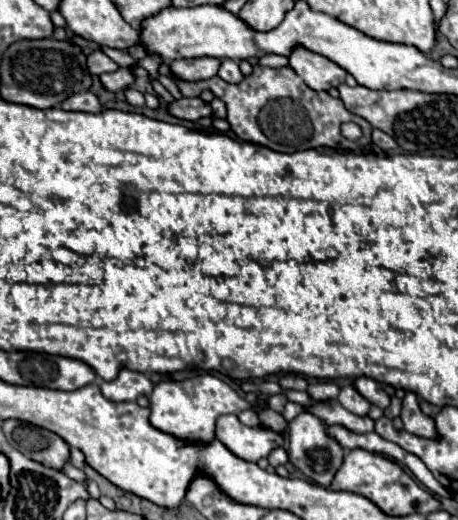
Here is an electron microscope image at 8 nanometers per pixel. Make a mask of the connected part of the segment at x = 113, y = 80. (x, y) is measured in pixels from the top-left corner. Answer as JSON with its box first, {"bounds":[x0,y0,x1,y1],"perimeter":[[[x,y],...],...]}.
{"bounds":[100,68,134,92],"perimeter":[[[118,68],[116,72],[102,74],[102,76],[100,76],[100,82],[102,82],[102,86],[104,86],[108,92],[118,92],[118,90],[124,90],[124,88],[132,86],[134,76],[132,76],[126,68]]]}

